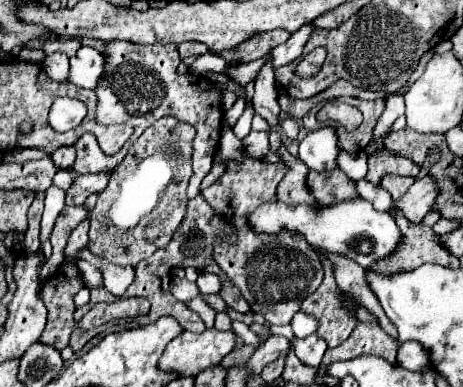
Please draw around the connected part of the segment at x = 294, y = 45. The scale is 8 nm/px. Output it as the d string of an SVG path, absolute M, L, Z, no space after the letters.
M306 24L306 26L302 26L296 34L292 34L286 44L280 44L280 46L272 48L272 52L270 52L270 56L272 56L272 66L274 66L274 68L280 68L280 66L290 64L290 62L294 62L296 58L300 58L302 48L304 48L304 44L306 44L306 40L308 40L308 36L310 36L312 30L314 30L314 26L312 26L312 24Z

